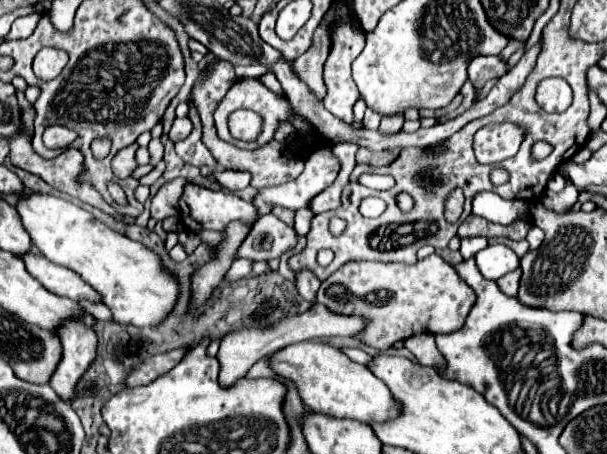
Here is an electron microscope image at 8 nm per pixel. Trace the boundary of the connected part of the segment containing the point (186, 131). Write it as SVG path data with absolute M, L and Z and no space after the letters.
M188 117L175 118L171 130L169 130L169 140L179 142L185 140L192 130L192 122Z

